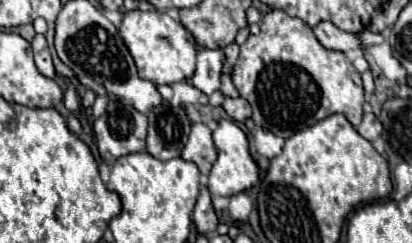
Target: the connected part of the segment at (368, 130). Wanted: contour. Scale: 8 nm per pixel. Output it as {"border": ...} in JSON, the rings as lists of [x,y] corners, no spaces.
{"border":[[[369,112],[369,114],[363,116],[363,122],[359,124],[357,132],[359,132],[363,138],[367,138],[369,142],[373,142],[373,140],[377,140],[377,138],[381,136],[383,126],[381,126],[381,122],[375,118],[375,114]]]}

